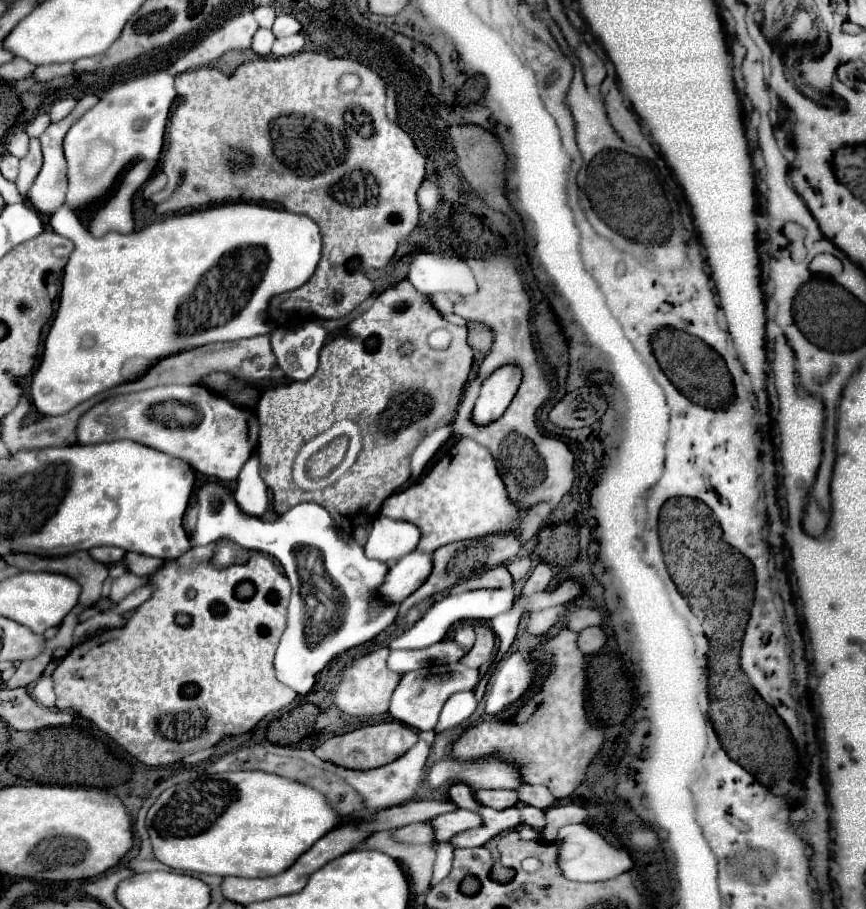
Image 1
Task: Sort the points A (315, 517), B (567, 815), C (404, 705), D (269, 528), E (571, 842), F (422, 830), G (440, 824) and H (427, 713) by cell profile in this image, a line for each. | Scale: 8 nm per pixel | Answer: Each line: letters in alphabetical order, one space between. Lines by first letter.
A D
B
C H
E
F
G

